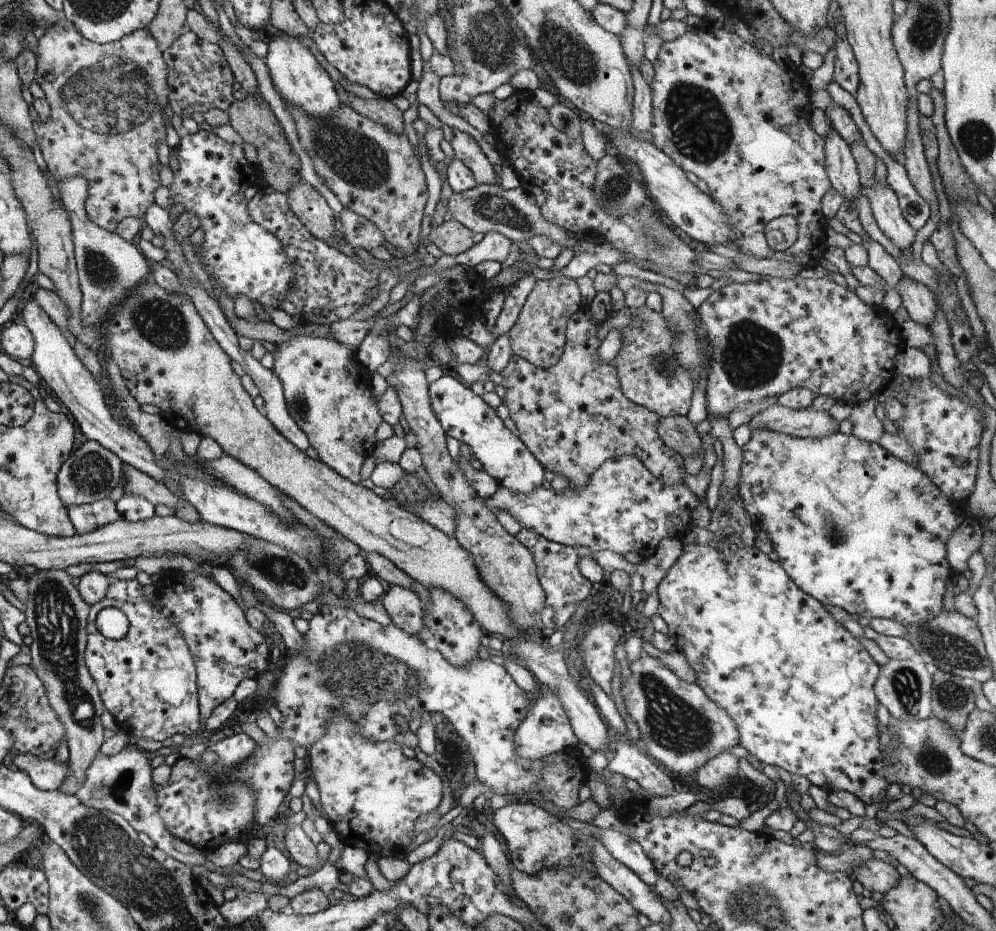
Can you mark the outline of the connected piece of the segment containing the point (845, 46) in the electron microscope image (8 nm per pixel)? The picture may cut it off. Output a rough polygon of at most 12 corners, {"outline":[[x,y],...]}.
{"outline":[[838,37],[833,73],[854,94],[859,66],[847,38]]}

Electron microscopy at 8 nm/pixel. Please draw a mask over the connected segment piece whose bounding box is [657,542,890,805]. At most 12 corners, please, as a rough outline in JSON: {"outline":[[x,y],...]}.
{"outline":[[755,544],[658,614],[750,757],[884,803],[880,666]]}

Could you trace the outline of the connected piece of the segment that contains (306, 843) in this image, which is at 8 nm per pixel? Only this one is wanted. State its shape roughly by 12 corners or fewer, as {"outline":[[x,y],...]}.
{"outline":[[302,825],[289,826],[284,844],[299,866],[314,870],[326,861]]}

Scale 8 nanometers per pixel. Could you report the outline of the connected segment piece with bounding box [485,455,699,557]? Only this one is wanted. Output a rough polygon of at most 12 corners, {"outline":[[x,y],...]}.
{"outline":[[638,458],[564,494],[485,500],[546,540],[647,557],[682,539],[699,498]]}

